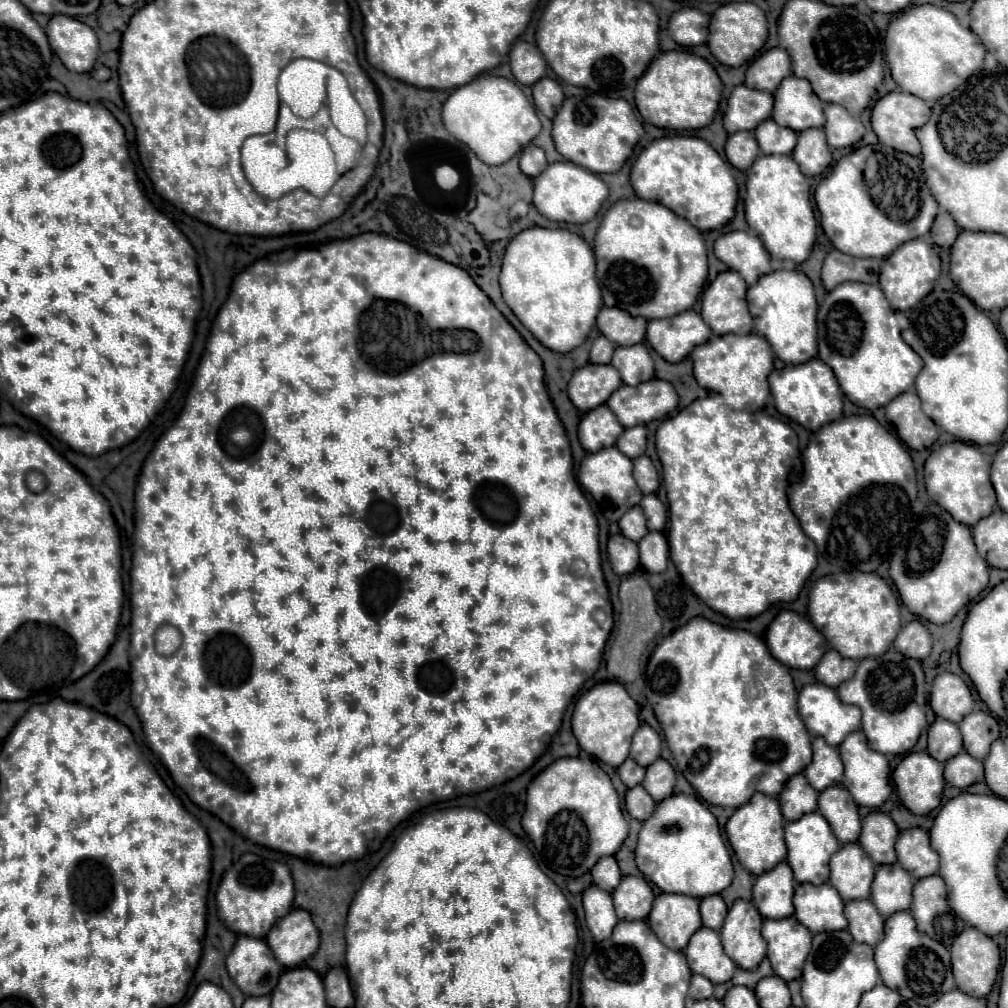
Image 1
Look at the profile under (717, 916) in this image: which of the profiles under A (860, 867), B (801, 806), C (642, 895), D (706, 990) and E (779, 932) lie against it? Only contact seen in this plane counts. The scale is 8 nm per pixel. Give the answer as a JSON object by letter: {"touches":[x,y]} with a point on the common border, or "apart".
{"A":"apart","B":"apart","C":"apart","D":"apart","E":"apart"}

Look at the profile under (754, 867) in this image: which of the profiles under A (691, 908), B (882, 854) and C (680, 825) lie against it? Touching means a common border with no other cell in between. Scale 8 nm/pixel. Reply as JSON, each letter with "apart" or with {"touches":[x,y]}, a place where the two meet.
{"A":"apart","B":"apart","C":{"touches":[732,855]}}

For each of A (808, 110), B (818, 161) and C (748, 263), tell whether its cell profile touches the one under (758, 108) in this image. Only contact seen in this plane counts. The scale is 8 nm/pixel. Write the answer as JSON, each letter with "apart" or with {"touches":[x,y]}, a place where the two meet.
{"A":{"touches":[773,105]},"B":"apart","C":"apart"}

